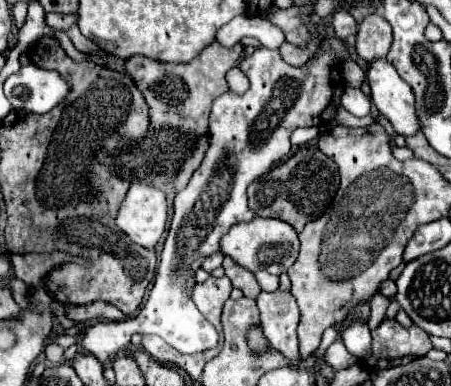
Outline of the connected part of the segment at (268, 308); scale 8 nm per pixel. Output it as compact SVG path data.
M261 290L257 296L257 306L261 312L263 334L273 348L283 352L289 358L289 364L299 364L299 346L297 346L297 324L299 308L291 292Z

